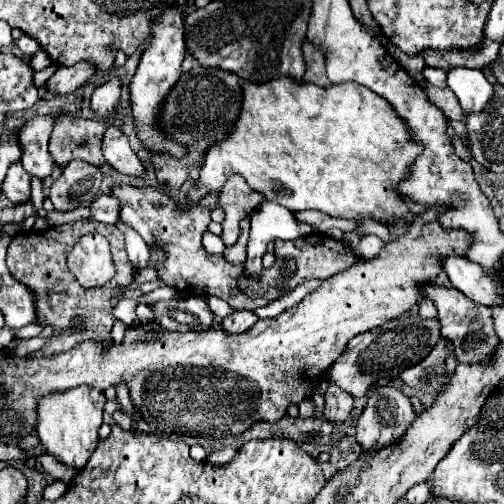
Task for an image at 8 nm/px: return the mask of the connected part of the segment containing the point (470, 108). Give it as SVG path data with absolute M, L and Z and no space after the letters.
M453 68L447 72L447 84L459 98L459 104L465 114L483 110L493 96L493 86L481 70Z

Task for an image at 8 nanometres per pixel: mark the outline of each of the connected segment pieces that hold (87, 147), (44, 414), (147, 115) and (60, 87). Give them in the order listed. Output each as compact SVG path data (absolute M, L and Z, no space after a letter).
M71 114L59 116L51 132L49 152L57 164L83 160L101 168L107 164L101 154L103 132L105 132L105 126L95 120L77 118Z
M79 386L71 392L55 392L43 396L37 404L37 436L45 452L51 454L57 462L65 464L67 468L79 472L97 448L97 430L103 422L105 402L105 394L91 386Z
M171 6L161 16L153 18L151 20L151 44L141 54L141 62L129 84L131 106L133 106L139 140L143 142L145 148L163 148L163 150L171 152L173 156L183 156L183 148L179 148L179 144L171 144L171 140L159 140L159 132L155 132L155 128L151 128L151 116L155 116L155 112L159 112L159 104L163 102L163 96L167 96L167 92L171 90L175 80L179 80L179 76L181 76L181 62L187 54L183 32L185 32L183 14L177 6Z
M75 64L71 68L57 68L57 72L47 80L45 90L51 94L71 94L91 78L91 64Z

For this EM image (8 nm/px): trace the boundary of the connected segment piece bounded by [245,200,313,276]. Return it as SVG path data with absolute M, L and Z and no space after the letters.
M261 202L255 212L251 214L251 234L247 244L247 274L259 276L261 272L261 256L267 250L267 244L273 240L297 240L311 234L311 226L301 224L293 218L293 214L275 204L275 202Z

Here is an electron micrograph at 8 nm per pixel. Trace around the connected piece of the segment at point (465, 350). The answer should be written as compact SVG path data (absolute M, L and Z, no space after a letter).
M431 284L423 288L423 292L437 306L441 336L447 336L455 344L455 356L459 362L465 362L465 364L489 362L491 356L495 356L499 338L493 330L491 308L475 308L475 304L471 304L471 300L467 300L461 292L457 292L455 288L447 288L447 286Z

